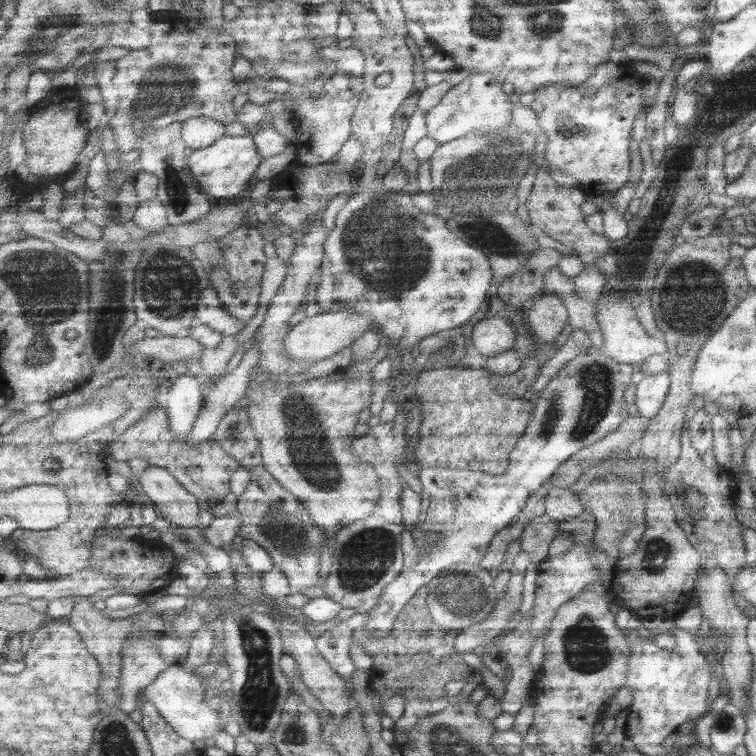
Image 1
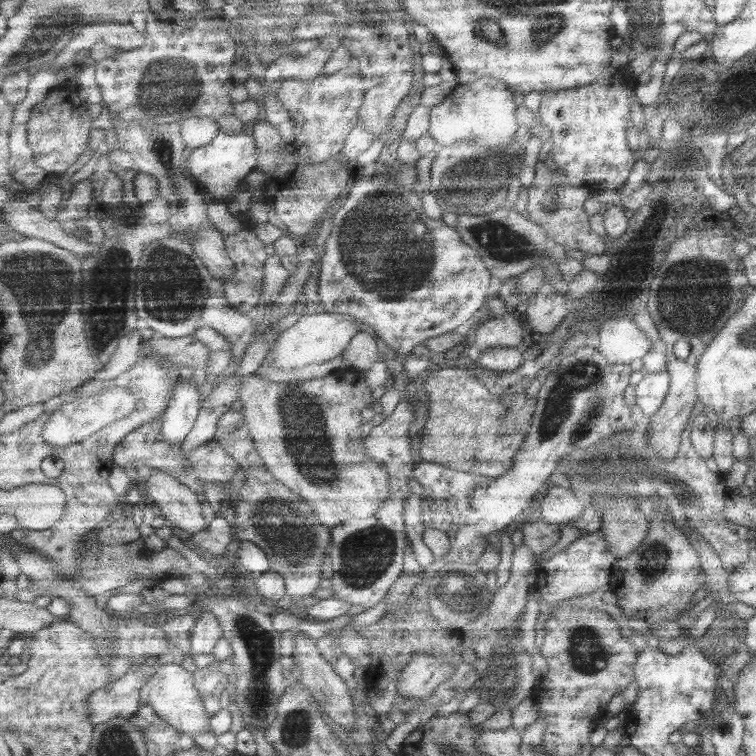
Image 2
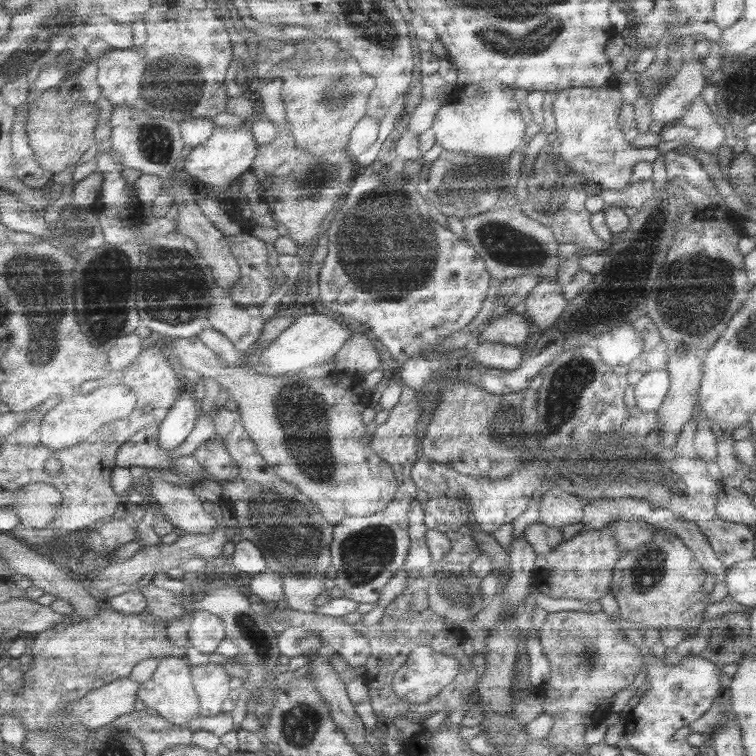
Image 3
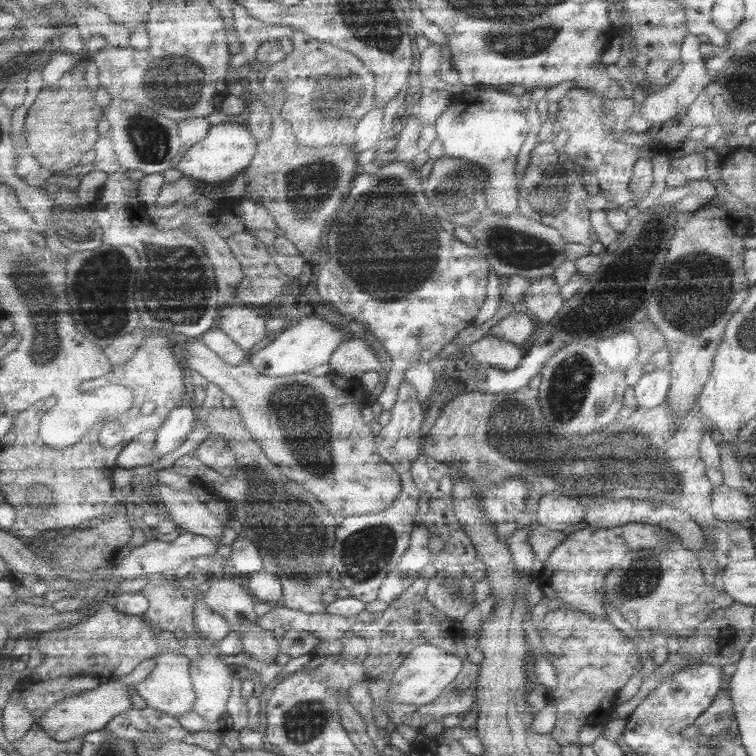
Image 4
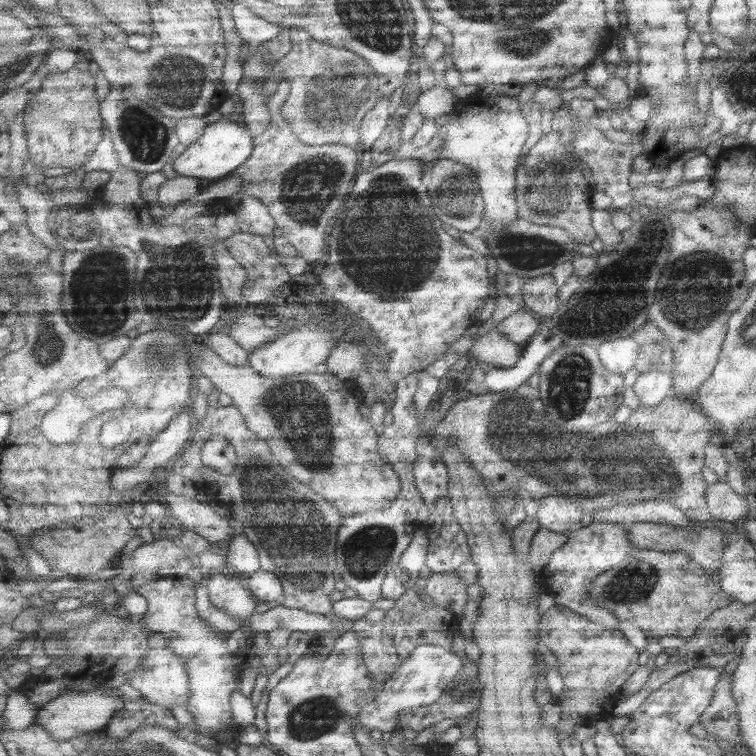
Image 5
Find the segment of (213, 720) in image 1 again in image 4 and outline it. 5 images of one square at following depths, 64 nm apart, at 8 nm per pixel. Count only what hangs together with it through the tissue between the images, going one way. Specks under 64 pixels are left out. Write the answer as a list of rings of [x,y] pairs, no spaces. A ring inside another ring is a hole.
[[[161,650],[157,654],[157,658],[153,658],[155,668],[153,672],[135,686],[135,690],[139,692],[139,696],[145,700],[145,704],[149,708],[157,708],[161,712],[173,714],[175,718],[179,718],[185,712],[191,712],[197,700],[197,694],[193,692],[193,678],[191,678],[191,662],[187,656],[179,654],[179,652],[171,652],[171,650]]]

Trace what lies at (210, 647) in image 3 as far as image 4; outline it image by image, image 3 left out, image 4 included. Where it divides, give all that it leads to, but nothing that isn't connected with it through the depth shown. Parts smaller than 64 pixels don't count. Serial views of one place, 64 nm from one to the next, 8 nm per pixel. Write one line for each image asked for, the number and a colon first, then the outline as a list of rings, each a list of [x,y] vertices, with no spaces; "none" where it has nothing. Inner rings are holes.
4: [[[199,592],[197,602],[193,606],[193,614],[195,614],[197,628],[201,628],[201,636],[205,636],[209,644],[219,644],[223,638],[229,636],[229,632],[233,632],[231,624],[205,604],[205,592],[203,594]]]

